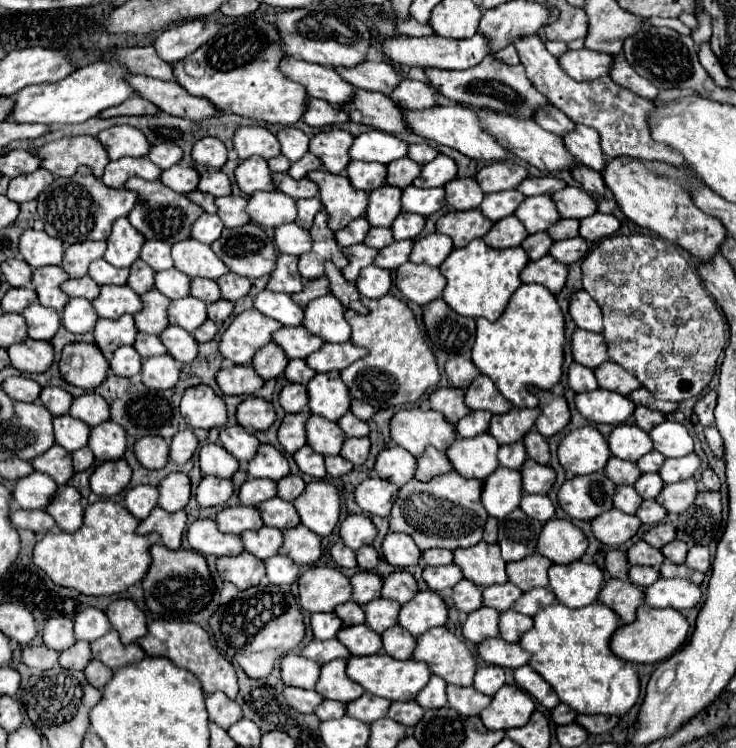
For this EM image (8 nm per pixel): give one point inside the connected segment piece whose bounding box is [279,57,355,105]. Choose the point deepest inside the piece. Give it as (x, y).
(323, 82)

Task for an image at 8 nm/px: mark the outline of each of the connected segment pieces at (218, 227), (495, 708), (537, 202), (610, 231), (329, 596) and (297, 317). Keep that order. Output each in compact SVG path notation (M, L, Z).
M203 213L197 223L193 225L193 231L191 231L191 237L201 241L201 243L213 243L215 239L221 237L221 231L223 231L223 223L219 219L219 215L209 215L209 213Z
M503 685L495 695L489 707L481 711L483 725L487 729L511 729L529 723L531 713L535 711L535 701L529 693L521 691L517 685Z
M527 197L515 211L515 215L521 219L529 233L547 231L561 219L551 197Z
M597 213L591 217L581 219L581 229L579 235L589 241L589 243L597 243L605 237L611 237L619 231L621 221L615 215L605 215L605 213Z
M309 567L299 577L299 603L305 611L333 611L351 599L351 581L331 567Z
M263 291L255 299L255 309L259 309L263 315L283 323L285 327L299 327L305 319L303 307L293 303L291 295L287 293L275 293L275 291Z

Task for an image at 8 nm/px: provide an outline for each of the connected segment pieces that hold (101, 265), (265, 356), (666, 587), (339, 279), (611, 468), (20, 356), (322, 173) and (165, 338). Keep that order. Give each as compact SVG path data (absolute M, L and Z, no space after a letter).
M97 259L89 267L89 275L97 285L107 285L107 283L125 285L129 277L129 269L117 269L117 267L111 267L105 259Z
M271 341L265 347L261 347L261 351L257 351L257 355L253 357L253 363L251 365L267 381L267 379L279 377L285 371L287 363L289 363L289 359L283 353L283 349L277 347L277 343Z
M657 579L651 587L645 589L645 603L649 607L673 607L673 609L691 609L701 601L701 587L689 579Z
M325 263L325 275L327 275L329 281L331 281L331 293L333 293L345 307L349 307L351 295L353 295L353 299L355 299L355 309L357 309L359 313L361 313L361 309L365 309L363 303L361 303L361 295L359 295L359 291L357 291L357 287L351 285L347 279L343 279L341 269L337 269L333 263Z
M611 457L607 467L605 467L607 477L615 483L615 485L633 485L635 479L641 475L639 467L631 461L623 461L617 457Z
M29 339L25 343L11 345L7 351L11 365L23 373L45 373L55 359L53 345L47 341Z
M317 169L311 171L307 177L319 185L321 203L329 213L329 227L333 227L333 231L339 231L351 219L365 215L369 195L355 189L345 173L335 175L325 169Z
M169 325L169 327L159 335L159 339L161 339L163 345L167 347L169 355L171 355L173 359L181 361L181 363L191 363L191 361L197 357L197 347L199 347L199 343L195 341L195 337L193 337L189 331L185 331L185 329L177 327L177 325Z

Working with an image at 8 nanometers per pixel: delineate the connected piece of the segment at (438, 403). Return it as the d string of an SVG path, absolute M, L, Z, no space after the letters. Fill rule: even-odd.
M441 387L437 391L431 393L429 401L431 401L431 409L439 411L445 415L445 419L449 423L457 423L459 419L463 419L465 415L469 415L469 407L465 405L465 391L457 389L457 387Z

